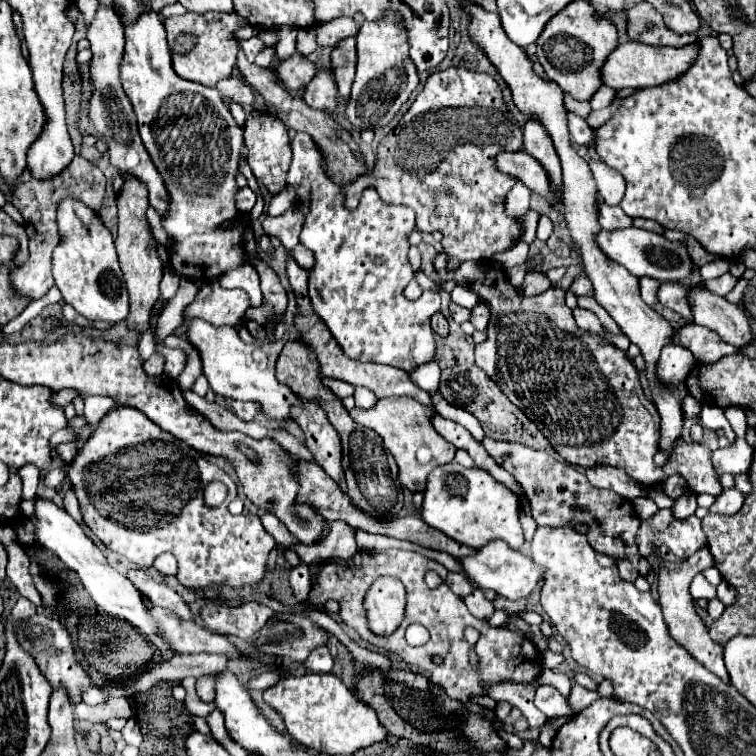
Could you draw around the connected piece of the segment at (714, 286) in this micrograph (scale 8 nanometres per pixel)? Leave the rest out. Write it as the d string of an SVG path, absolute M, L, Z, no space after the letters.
M724 274L724 276L716 278L716 280L708 280L708 282L704 282L704 286L706 286L712 294L726 296L726 294L736 286L736 282L738 282L738 280L736 280L732 274Z

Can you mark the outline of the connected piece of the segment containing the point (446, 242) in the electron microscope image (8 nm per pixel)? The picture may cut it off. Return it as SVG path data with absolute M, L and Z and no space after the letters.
M466 68L434 72L426 80L424 90L418 94L410 110L402 116L400 124L380 142L374 172L340 186L344 206L354 210L362 190L374 186L386 204L412 208L416 212L416 228L420 232L442 232L442 248L448 254L448 270L458 268L466 260L486 262L520 240L518 222L510 220L504 212L506 194L516 180L498 172L494 166L494 158L500 150L522 150L522 128L508 112L494 78L488 74L470 72Z

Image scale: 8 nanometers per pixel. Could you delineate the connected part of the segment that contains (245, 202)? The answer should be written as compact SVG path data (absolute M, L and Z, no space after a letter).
M248 186L242 188L242 190L236 194L236 206L238 206L242 212L250 212L250 210L254 208L254 204L256 204L256 194L254 194L252 190L248 190Z

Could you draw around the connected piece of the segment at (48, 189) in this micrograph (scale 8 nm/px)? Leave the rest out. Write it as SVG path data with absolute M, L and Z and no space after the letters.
M76 156L66 170L56 174L54 178L46 180L30 180L30 182L16 182L10 188L10 200L12 204L20 210L24 216L24 228L28 234L28 244L30 244L30 258L22 266L12 266L10 272L10 282L12 288L16 290L18 298L28 298L30 302L42 298L52 286L52 250L60 242L58 230L56 230L56 210L60 200L66 196L76 196L80 202L90 206L92 210L100 210L102 198L106 190L106 178L100 172L100 168L92 162L88 162L82 156Z

